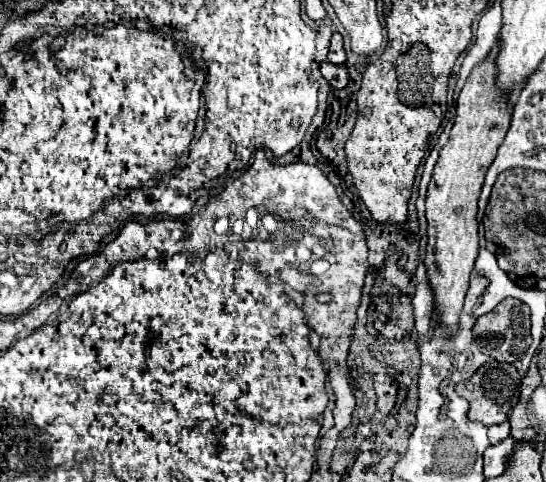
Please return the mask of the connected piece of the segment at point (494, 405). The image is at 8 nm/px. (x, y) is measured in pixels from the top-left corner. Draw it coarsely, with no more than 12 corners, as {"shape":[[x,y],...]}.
{"shape":[[509,363],[483,365],[455,385],[467,417],[483,425],[507,421],[521,377]]}

